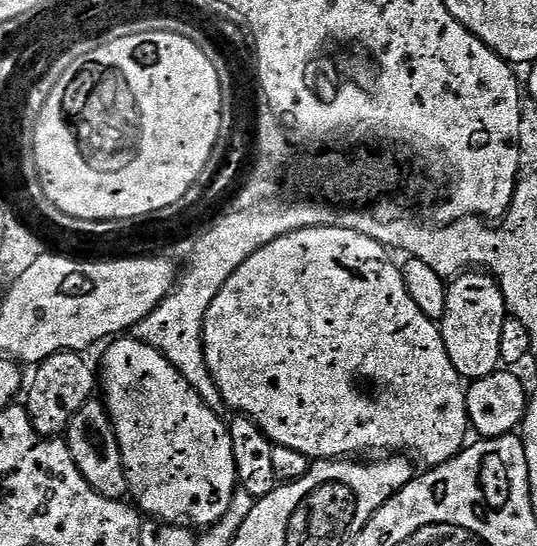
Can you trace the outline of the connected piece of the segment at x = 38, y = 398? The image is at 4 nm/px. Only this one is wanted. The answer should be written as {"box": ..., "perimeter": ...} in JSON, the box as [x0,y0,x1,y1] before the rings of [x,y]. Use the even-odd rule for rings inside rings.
{"box":[26,352,92,439],"perimeter":[[[61,352],[41,361],[35,370],[36,378],[28,389],[26,408],[34,431],[45,439],[56,439],[67,434],[72,420],[81,412],[92,389],[92,377],[84,366],[79,352]]]}

